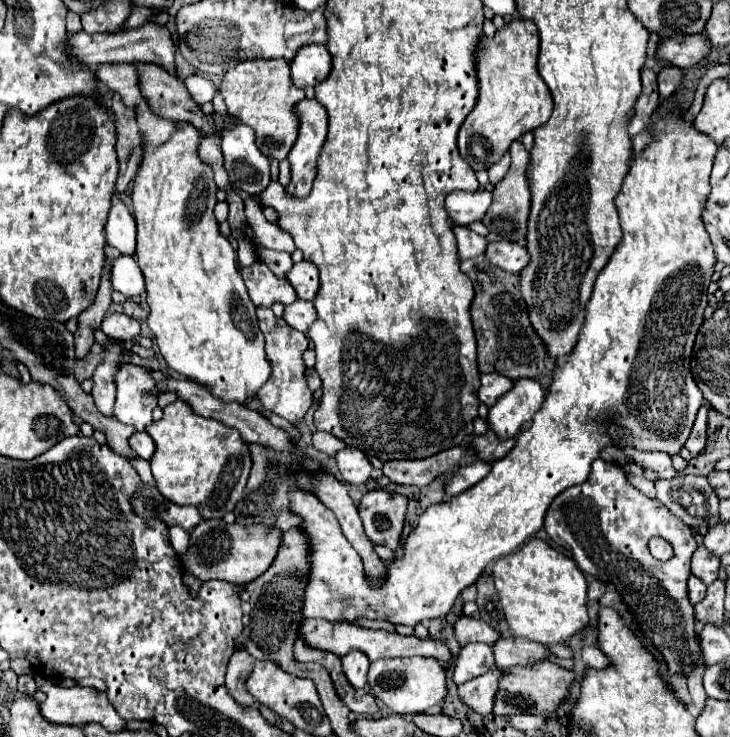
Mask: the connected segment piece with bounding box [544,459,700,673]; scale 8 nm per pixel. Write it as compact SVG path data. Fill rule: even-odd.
M596 459L586 483L578 487L568 487L566 491L562 491L562 495L554 499L544 517L544 531L554 543L564 543L570 547L576 565L584 573L590 573L604 583L612 583L612 589L622 595L624 603L638 617L644 635L648 635L662 651L670 673L684 673L688 665L700 661L700 647L694 633L694 609L686 593L686 581L690 577L690 557L696 551L698 543L692 537L692 529L686 527L686 523L678 521L666 507L662 507L658 499L650 499L636 487L632 487L620 465ZM652 537L662 537L672 545L672 559L660 561L650 555L648 541Z

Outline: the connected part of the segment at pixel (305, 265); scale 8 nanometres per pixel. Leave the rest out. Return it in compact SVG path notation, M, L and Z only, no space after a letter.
M308 261L294 263L294 267L286 273L286 279L294 287L298 299L312 301L316 297L316 291L318 291L318 269L312 263L308 263Z

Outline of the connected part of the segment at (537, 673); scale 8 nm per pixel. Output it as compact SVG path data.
M534 663L534 667L510 667L502 671L502 679L498 681L498 695L494 699L494 715L518 715L518 713L530 713L530 715L546 715L552 713L554 707L564 699L568 693L568 685L572 681L572 673L550 663Z

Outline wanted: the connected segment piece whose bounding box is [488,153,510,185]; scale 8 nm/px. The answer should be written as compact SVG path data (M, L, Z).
M506 153L498 163L494 163L494 165L490 165L488 167L488 177L490 177L490 183L492 185L496 185L504 175L506 175L506 171L508 171L508 167L510 167L510 155Z

